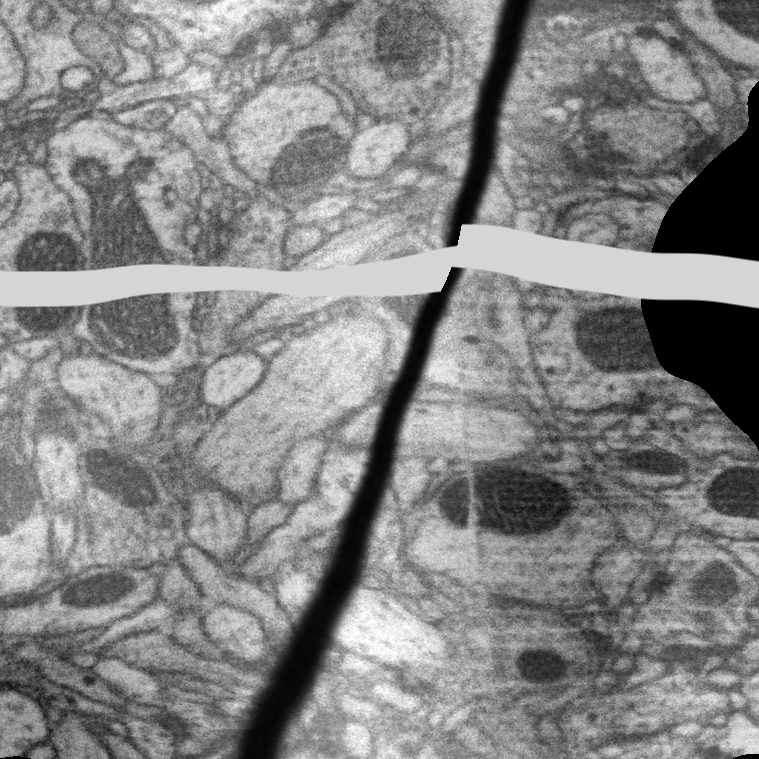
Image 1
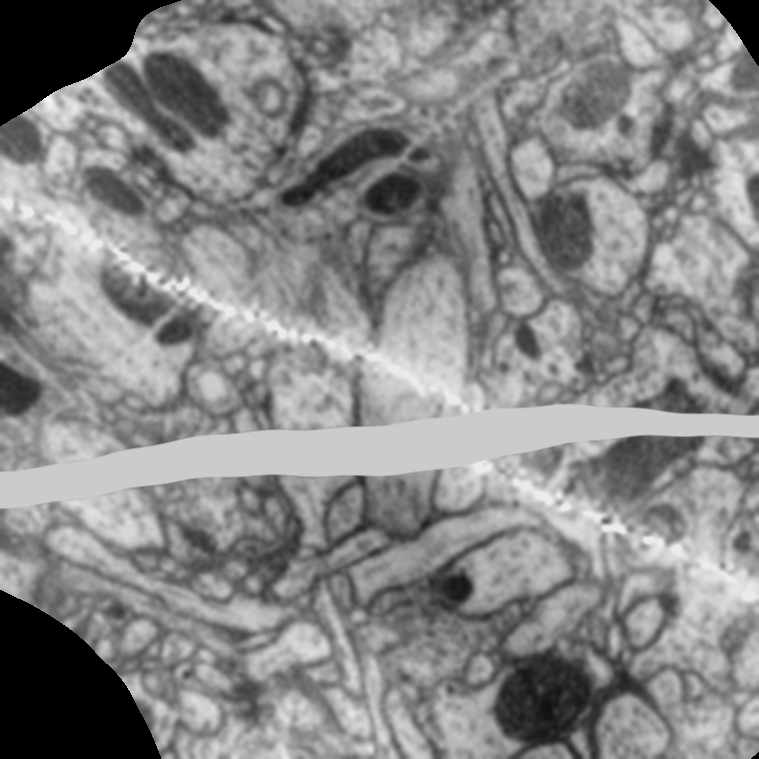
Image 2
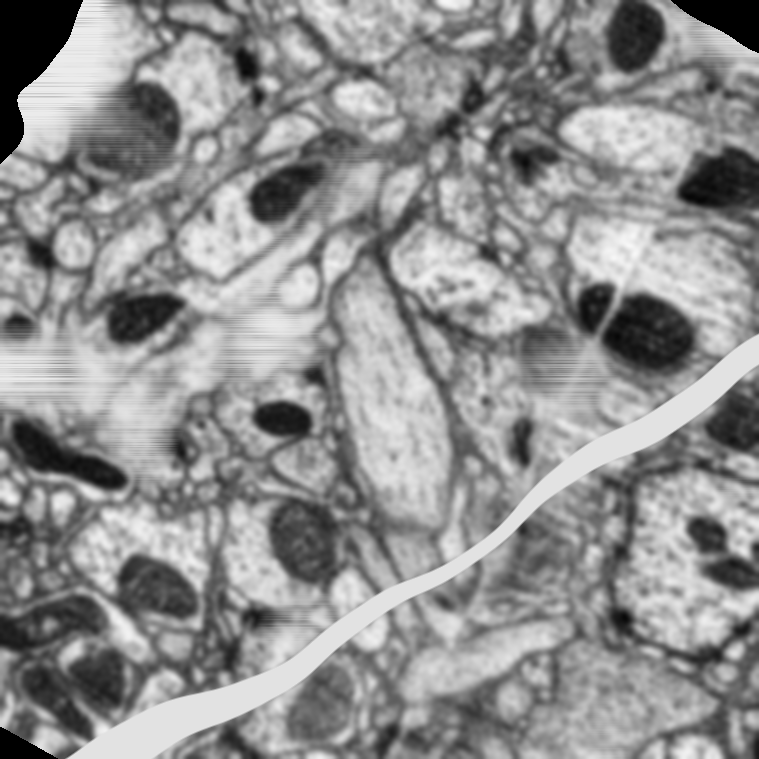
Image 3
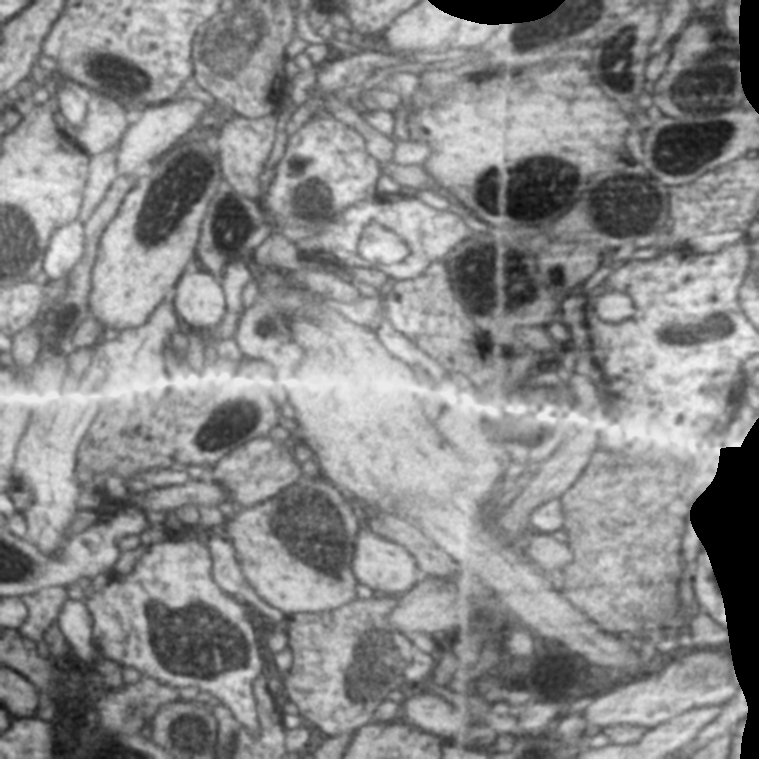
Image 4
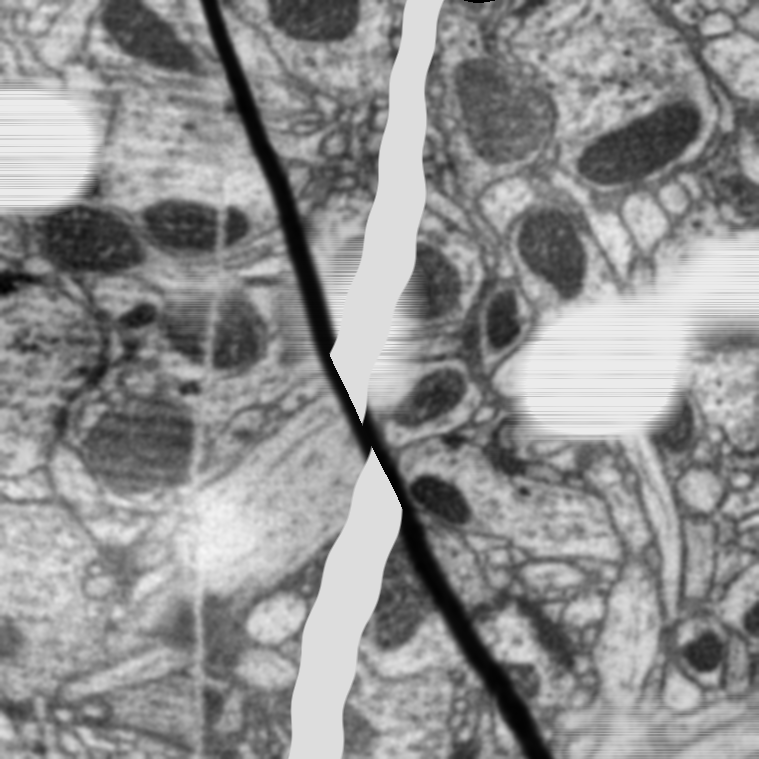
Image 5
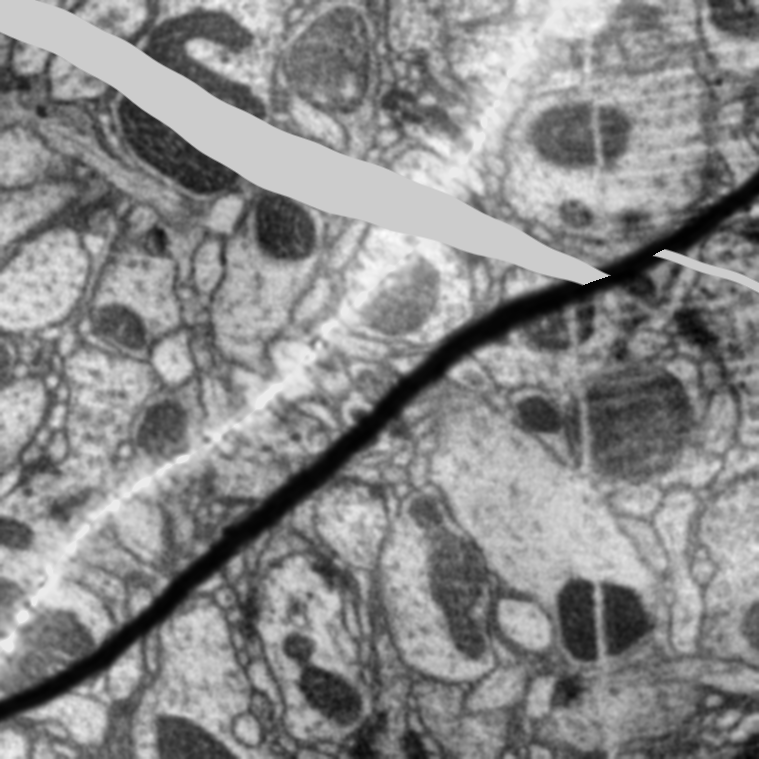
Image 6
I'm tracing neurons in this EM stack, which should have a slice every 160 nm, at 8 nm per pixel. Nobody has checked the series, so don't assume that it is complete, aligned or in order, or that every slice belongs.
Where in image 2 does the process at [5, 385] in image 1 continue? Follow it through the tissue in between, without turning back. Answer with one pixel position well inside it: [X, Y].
[635, 587]

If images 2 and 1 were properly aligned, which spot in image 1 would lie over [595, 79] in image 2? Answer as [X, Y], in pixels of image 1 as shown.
[413, 23]

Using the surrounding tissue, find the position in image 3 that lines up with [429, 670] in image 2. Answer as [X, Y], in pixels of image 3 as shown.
[254, 107]

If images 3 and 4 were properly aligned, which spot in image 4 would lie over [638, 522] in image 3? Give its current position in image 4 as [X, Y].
[598, 346]

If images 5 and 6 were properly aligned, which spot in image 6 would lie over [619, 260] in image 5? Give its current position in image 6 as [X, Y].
[211, 260]

